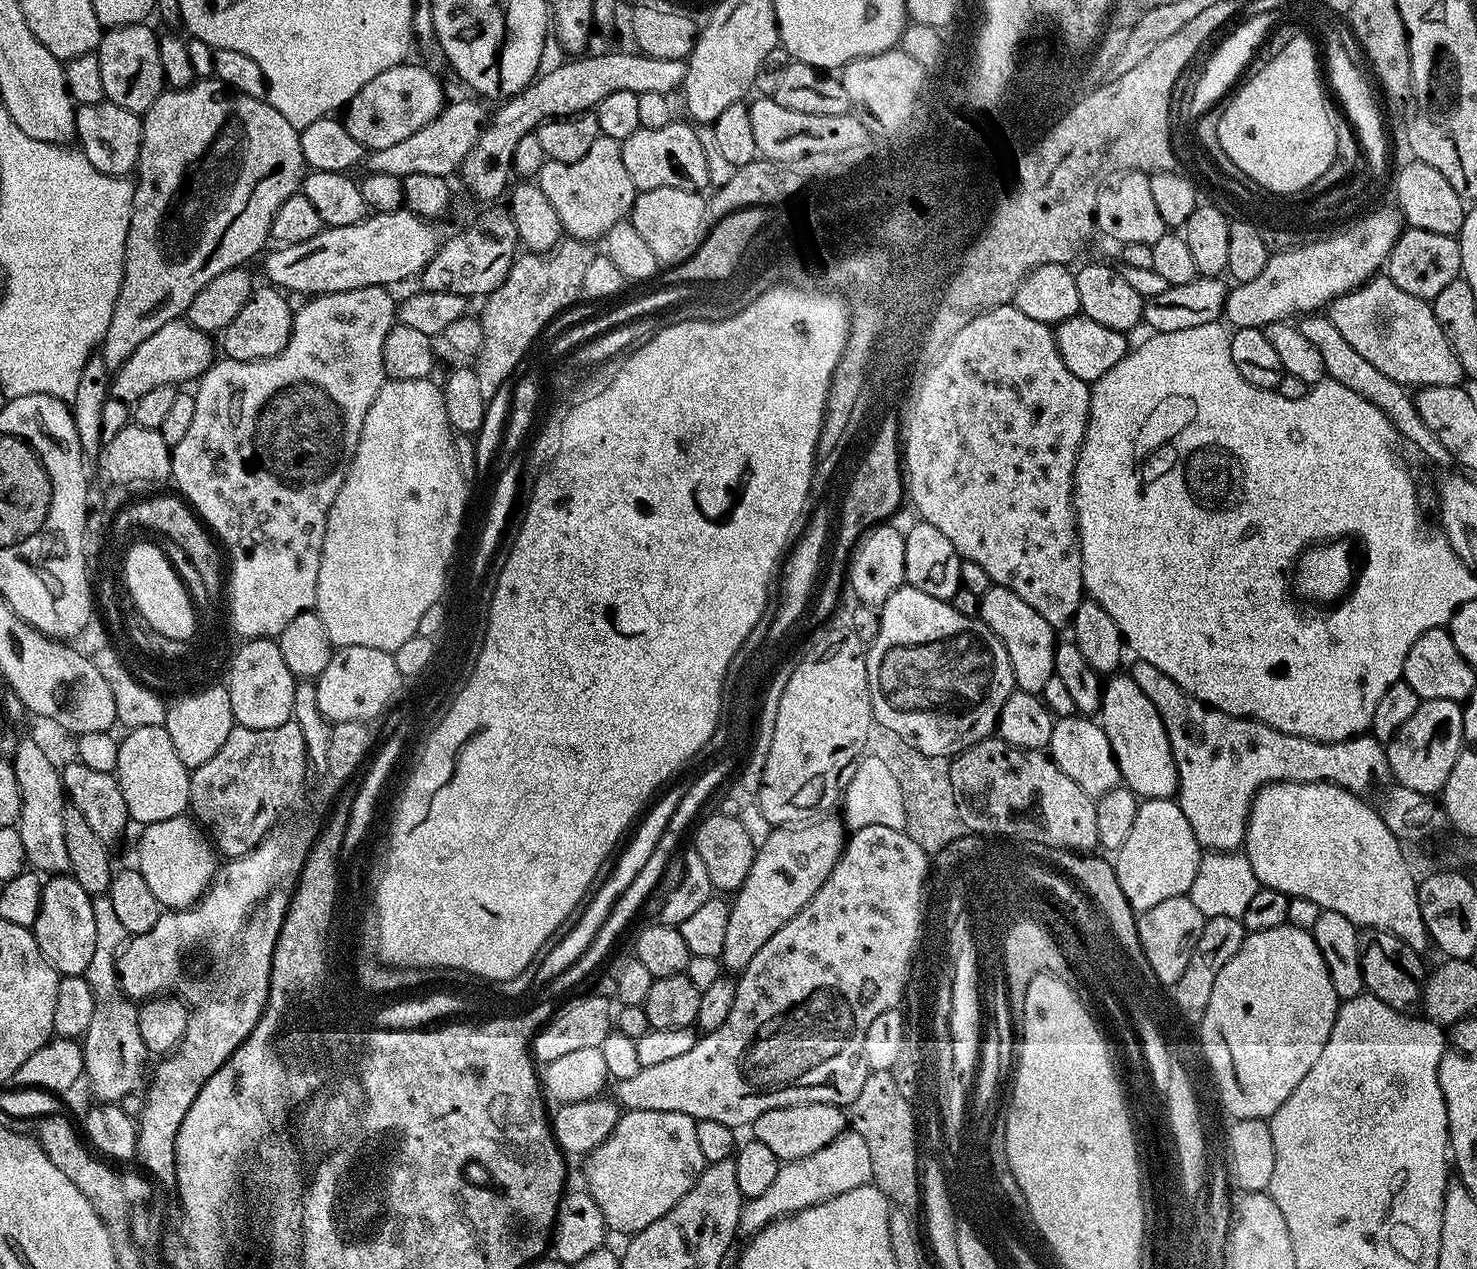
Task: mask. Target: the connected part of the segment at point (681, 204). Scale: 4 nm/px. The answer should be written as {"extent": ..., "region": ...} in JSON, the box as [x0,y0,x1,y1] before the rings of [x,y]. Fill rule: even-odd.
{"extent":[630,188,709,266],"region":[[[659,188],[641,192],[632,204],[630,219],[634,230],[650,246],[654,258],[661,265],[673,266],[690,258],[709,230],[706,222],[706,199],[700,192],[678,190],[677,188]]]}

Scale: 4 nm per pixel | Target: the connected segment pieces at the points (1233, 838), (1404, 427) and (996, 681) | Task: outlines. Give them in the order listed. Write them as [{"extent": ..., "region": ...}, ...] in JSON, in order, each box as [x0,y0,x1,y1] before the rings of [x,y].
[{"extent":[1130,659,1388,852],"region":[[[1133,659],[1130,675],[1142,689],[1142,694],[1154,702],[1158,714],[1162,718],[1162,726],[1166,726],[1166,734],[1170,738],[1170,750],[1174,754],[1174,762],[1178,770],[1178,803],[1182,814],[1186,814],[1186,822],[1190,822],[1190,830],[1194,830],[1194,838],[1201,849],[1210,852],[1235,852],[1243,845],[1248,815],[1252,809],[1252,799],[1260,789],[1274,782],[1306,782],[1307,784],[1337,784],[1357,794],[1367,793],[1367,788],[1379,776],[1387,777],[1388,754],[1385,745],[1371,734],[1353,736],[1351,740],[1339,740],[1333,744],[1323,744],[1317,740],[1307,740],[1286,734],[1282,730],[1272,728],[1247,716],[1231,716],[1209,704],[1203,704],[1194,698],[1174,678],[1166,678],[1158,666],[1150,666],[1150,662]]]},{"extent":[1298,314,1455,468],"region":[[[1326,314],[1301,316],[1298,327],[1305,338],[1316,347],[1318,354],[1322,354],[1327,379],[1336,380],[1342,386],[1350,386],[1354,394],[1362,394],[1362,398],[1374,402],[1374,406],[1378,406],[1390,418],[1403,441],[1405,438],[1416,446],[1432,463],[1440,468],[1455,467],[1453,454],[1434,437],[1425,420],[1418,414],[1413,393],[1405,385],[1394,382],[1394,378],[1386,378],[1386,374],[1382,374],[1382,370],[1377,370],[1372,363],[1366,362],[1366,358],[1362,358],[1362,354],[1358,354],[1358,350],[1354,350],[1354,346],[1346,342],[1346,337],[1340,333],[1338,326],[1334,326],[1331,318]]]},{"extent":[866,586,1016,758],"region":[[[901,586],[897,592],[890,594],[890,598],[886,598],[886,602],[878,613],[880,618],[878,634],[866,648],[868,653],[866,670],[868,671],[873,721],[895,732],[899,737],[912,741],[918,751],[928,756],[951,758],[957,756],[959,752],[965,752],[970,746],[989,739],[997,731],[1000,711],[1006,698],[1016,688],[1010,658],[1006,654],[1006,646],[1002,646],[1002,642],[993,634],[990,626],[977,617],[958,614],[958,610],[954,610],[954,606],[949,601],[930,598],[930,594],[922,594],[922,590],[911,586]]]}]

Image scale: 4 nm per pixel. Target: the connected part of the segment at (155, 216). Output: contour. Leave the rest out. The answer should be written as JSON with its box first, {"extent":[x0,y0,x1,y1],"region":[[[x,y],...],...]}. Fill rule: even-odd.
{"extent":[102,78,306,370],"region":[[[200,78],[189,84],[187,88],[172,88],[161,92],[154,106],[150,106],[148,111],[143,113],[142,119],[144,133],[140,147],[138,175],[134,180],[136,193],[124,243],[124,277],[122,286],[118,290],[118,302],[114,302],[114,314],[110,318],[110,326],[102,341],[104,365],[110,370],[120,368],[122,362],[126,362],[126,358],[130,358],[130,354],[142,342],[146,342],[146,338],[150,338],[150,334],[162,330],[166,322],[181,319],[187,313],[190,302],[194,302],[194,294],[198,294],[198,290],[202,290],[202,286],[206,286],[210,278],[218,278],[218,274],[226,274],[226,270],[247,265],[249,263],[247,260],[254,259],[256,255],[259,257],[265,251],[264,243],[269,243],[272,235],[272,222],[274,214],[278,212],[278,206],[282,206],[286,198],[297,195],[301,191],[306,175],[300,133],[294,125],[286,122],[286,118],[282,118],[282,114],[278,114],[278,110],[274,110],[274,106],[270,106],[267,99],[236,92],[215,78]]]}

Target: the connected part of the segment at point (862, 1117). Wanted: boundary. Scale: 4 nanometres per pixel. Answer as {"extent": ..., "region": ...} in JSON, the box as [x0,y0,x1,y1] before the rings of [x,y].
{"extent":[850,1070,922,1210],"region":[[[889,1070],[869,1071],[866,1082],[862,1082],[862,1090],[858,1098],[850,1106],[850,1128],[866,1141],[870,1149],[871,1183],[882,1186],[891,1201],[899,1201],[905,1210],[919,1209],[922,1204],[921,1165],[916,1164],[916,1142],[918,1146],[917,1113],[910,1102],[902,1096],[895,1078]]]}

